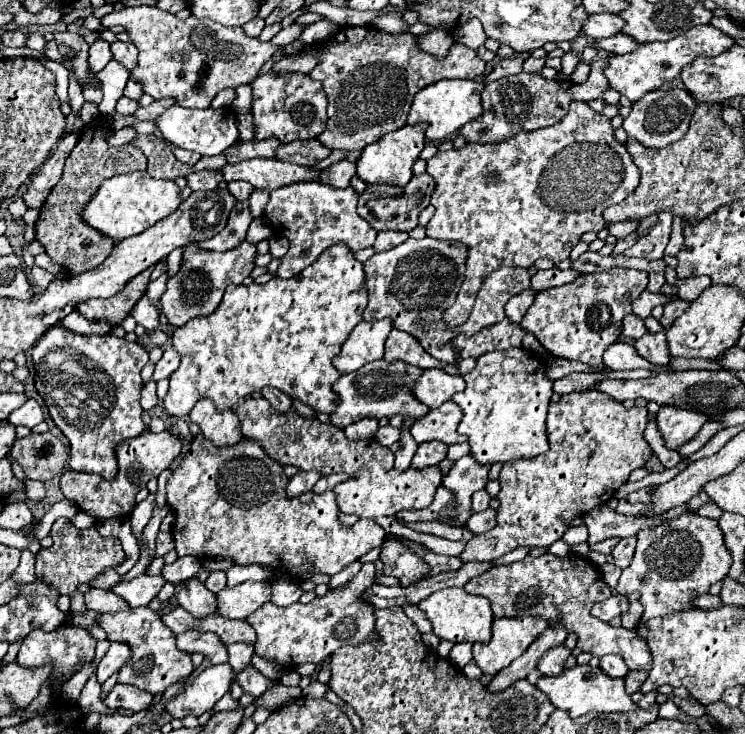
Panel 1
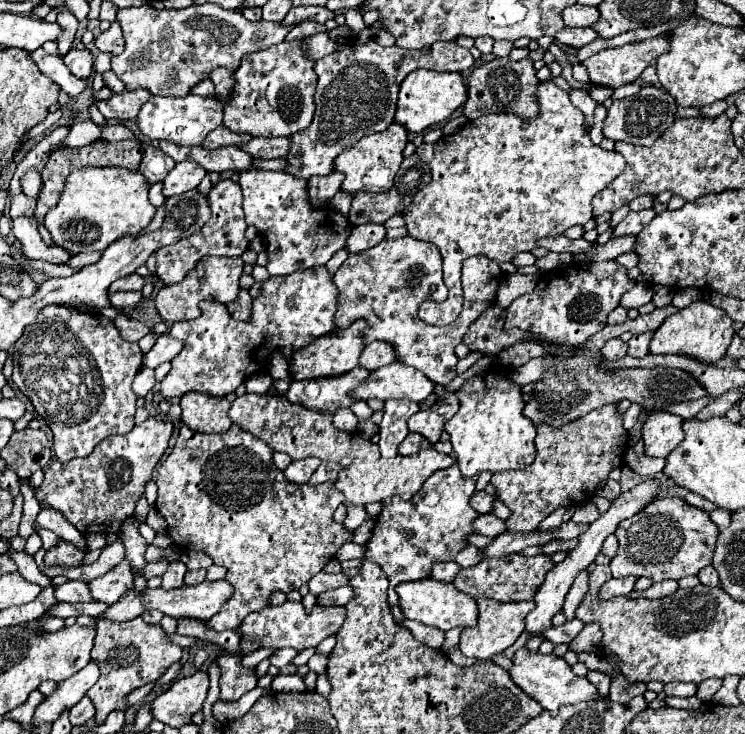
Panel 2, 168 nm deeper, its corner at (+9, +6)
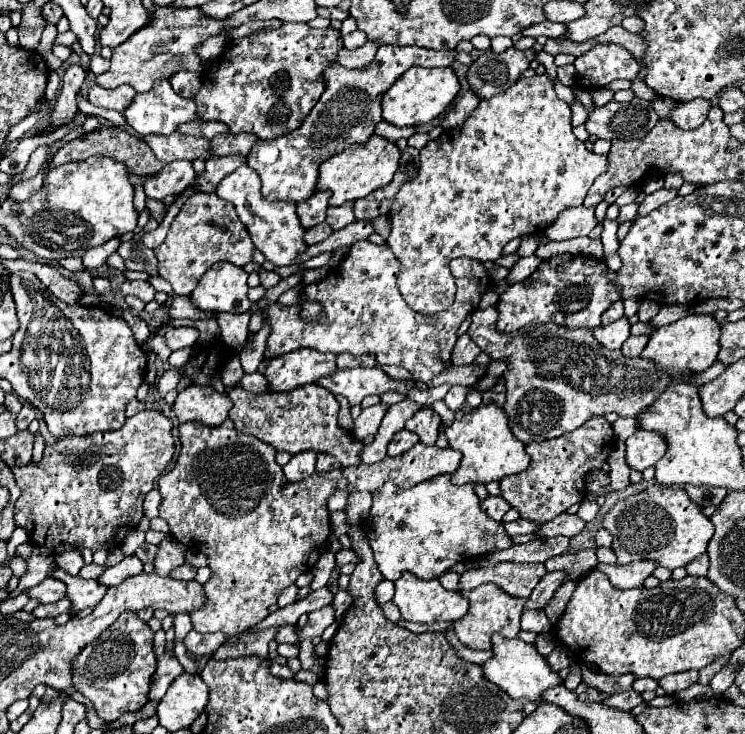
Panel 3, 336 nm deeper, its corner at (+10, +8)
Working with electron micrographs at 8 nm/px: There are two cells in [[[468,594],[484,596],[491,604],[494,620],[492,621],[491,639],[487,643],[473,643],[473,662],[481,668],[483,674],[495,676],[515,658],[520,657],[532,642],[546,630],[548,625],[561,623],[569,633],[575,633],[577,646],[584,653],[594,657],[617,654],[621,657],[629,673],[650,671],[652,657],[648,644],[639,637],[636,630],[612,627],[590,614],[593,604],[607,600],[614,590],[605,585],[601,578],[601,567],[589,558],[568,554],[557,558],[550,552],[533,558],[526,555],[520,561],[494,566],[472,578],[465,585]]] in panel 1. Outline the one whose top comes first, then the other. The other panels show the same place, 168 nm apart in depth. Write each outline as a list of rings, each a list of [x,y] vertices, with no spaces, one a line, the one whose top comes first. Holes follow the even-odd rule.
[[[550,552],[533,558],[526,555],[520,561],[494,566],[472,578],[465,585],[468,594],[484,596],[491,604],[495,617],[509,618],[522,616],[541,616],[548,619],[549,625],[561,623],[569,633],[575,633],[578,639],[577,646],[584,653],[594,657],[604,657],[617,654],[621,657],[629,673],[635,671],[650,671],[652,657],[648,644],[639,637],[636,630],[612,627],[601,622],[590,614],[593,604],[607,600],[614,590],[605,585],[601,578],[601,567],[596,566],[589,558],[568,554],[565,558],[557,558]]]
[[[522,616],[509,618],[494,617],[492,621],[491,639],[487,643],[473,643],[473,662],[481,668],[483,674],[495,676],[515,658],[520,657],[531,646],[532,642],[546,630],[548,619],[541,616]]]

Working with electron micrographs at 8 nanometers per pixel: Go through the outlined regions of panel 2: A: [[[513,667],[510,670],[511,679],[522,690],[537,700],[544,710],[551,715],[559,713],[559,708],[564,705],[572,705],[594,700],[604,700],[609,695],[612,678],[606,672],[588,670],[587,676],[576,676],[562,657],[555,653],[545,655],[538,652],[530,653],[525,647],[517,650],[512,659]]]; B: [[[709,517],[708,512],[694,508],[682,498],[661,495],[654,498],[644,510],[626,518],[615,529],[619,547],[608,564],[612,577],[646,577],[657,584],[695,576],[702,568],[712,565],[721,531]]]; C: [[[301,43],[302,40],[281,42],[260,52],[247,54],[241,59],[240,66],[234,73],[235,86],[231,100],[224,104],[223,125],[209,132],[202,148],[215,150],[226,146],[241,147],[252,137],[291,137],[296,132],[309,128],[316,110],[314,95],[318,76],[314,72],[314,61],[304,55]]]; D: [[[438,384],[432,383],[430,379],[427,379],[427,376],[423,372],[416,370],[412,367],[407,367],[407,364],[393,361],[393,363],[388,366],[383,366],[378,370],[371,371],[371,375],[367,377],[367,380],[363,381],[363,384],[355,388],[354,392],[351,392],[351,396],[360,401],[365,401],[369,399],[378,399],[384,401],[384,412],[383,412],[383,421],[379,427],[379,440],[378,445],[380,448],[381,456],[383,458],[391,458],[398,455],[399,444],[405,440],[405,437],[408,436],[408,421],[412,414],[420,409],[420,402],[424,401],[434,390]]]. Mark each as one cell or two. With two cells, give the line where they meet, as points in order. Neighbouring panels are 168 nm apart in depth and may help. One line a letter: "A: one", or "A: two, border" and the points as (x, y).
A: two, border (586, 676), (596, 690), (606, 697)
B: one
C: two, border (221, 125), (225, 125), (231, 130), (240, 133), (246, 132), (252, 136)
D: two, border (384, 401), (389, 398), (406, 398), (413, 399), (418, 403)

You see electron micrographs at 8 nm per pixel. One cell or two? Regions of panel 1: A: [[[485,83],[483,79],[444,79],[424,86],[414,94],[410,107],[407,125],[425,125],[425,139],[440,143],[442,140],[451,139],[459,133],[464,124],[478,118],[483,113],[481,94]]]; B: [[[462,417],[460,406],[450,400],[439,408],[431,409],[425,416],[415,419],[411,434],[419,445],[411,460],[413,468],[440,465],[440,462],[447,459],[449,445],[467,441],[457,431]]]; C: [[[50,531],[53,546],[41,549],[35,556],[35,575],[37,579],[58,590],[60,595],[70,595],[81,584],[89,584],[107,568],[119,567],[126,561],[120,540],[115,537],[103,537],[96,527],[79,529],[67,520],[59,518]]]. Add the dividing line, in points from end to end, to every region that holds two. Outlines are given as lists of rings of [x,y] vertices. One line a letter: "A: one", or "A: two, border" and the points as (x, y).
A: one
B: two, border (419, 444), (423, 441), (435, 439), (443, 441), (448, 445)
C: one

